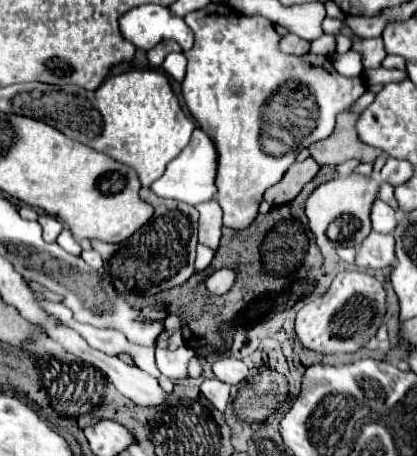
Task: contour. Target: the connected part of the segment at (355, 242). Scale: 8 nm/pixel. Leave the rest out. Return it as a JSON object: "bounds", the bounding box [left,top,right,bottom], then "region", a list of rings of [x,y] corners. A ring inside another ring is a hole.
{"bounds":[305,174,379,248],"region":[[[351,174],[351,176],[339,176],[333,178],[319,188],[313,190],[313,194],[307,198],[305,204],[305,214],[309,218],[309,228],[317,238],[317,246],[353,246],[357,248],[365,236],[371,232],[371,220],[369,212],[373,206],[373,200],[377,198],[377,188],[379,182],[371,176],[361,176],[361,174]],[[337,222],[337,240],[331,240],[327,236],[329,226]]]}

